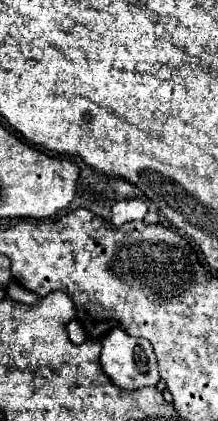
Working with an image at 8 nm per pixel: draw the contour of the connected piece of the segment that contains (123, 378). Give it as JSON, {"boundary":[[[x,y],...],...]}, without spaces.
{"boundary":[[[121,327],[111,329],[103,339],[101,339],[101,367],[109,375],[109,379],[125,389],[137,389],[137,387],[149,387],[157,385],[159,381],[159,371],[157,371],[157,359],[153,355],[151,343],[147,339],[131,337],[127,335]]]}

